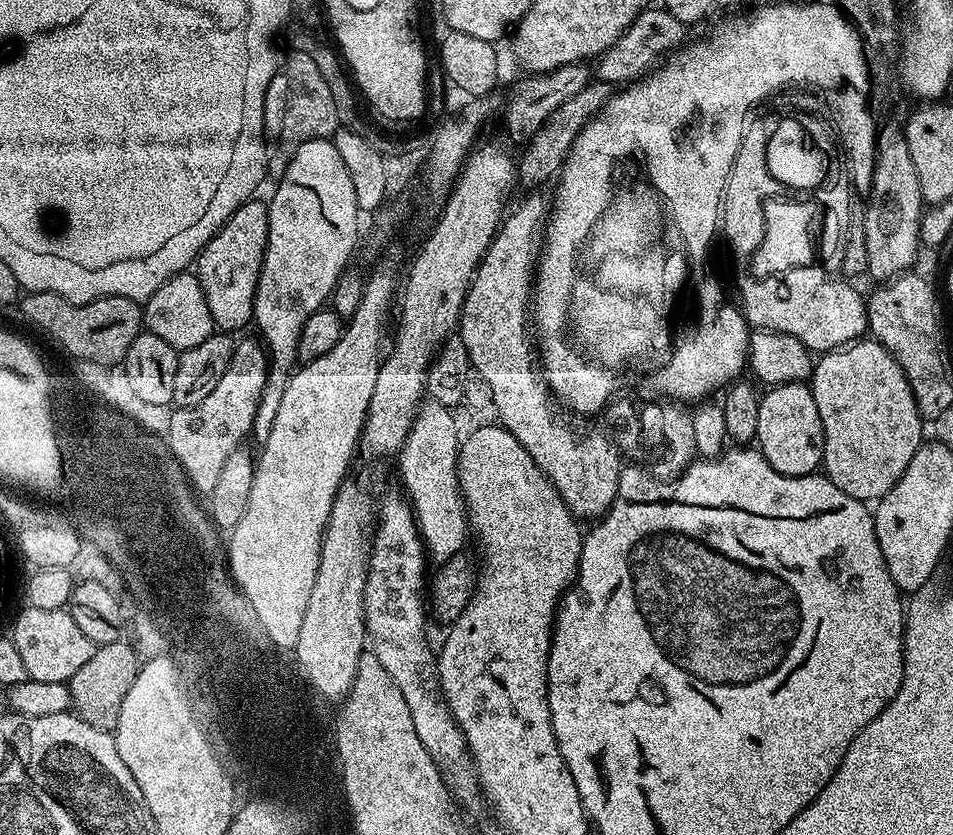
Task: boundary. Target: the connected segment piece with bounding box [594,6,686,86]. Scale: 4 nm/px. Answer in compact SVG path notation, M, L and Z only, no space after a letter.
M664 6L644 9L638 14L636 21L622 34L622 38L618 38L614 46L607 48L598 57L597 64L600 65L594 68L595 79L613 86L624 86L639 80L641 76L647 76L661 63L660 56L667 57L675 53L685 43L684 31L686 31L686 25L674 14L668 12Z

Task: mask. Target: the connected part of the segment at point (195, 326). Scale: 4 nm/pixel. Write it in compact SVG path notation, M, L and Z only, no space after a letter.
M192 270L182 271L170 278L154 290L149 300L143 301L142 324L147 331L158 334L162 342L170 342L170 346L174 346L179 353L190 346L198 346L198 342L206 342L206 338L217 331L210 306L206 306L206 294L202 294L200 279Z

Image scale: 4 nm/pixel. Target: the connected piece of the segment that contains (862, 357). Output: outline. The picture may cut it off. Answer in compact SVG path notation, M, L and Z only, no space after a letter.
M861 338L832 352L825 352L815 361L810 377L810 387L824 431L823 475L838 486L850 498L865 502L879 502L898 478L910 466L910 458L925 443L925 417L921 416L910 390L910 382L900 363L892 357L892 351L879 340Z

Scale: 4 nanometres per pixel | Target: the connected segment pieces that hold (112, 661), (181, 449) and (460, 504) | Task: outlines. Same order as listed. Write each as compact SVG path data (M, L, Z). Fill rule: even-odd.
M118 639L99 645L93 651L90 662L79 667L78 672L67 682L75 715L90 722L90 726L95 728L115 729L118 714L122 710L122 701L125 700L130 686L134 686L134 678L140 670L141 663L136 659L135 647L131 643L124 643L123 639Z
M256 338L237 339L230 366L226 366L226 374L222 374L218 386L214 386L214 390L210 390L210 394L206 394L198 406L173 411L166 435L168 446L197 493L207 494L214 490L226 458L242 447L244 439L249 439L267 377L268 353L263 343Z
M435 402L421 403L416 420L412 423L410 434L398 457L400 463L400 480L404 483L403 495L412 506L416 515L416 527L420 529L420 539L429 557L436 562L450 559L455 552L465 547L464 539L469 539L468 513L464 510L464 495L460 493L460 483L456 473L456 453L460 450L461 437L456 436L456 420L453 413Z

